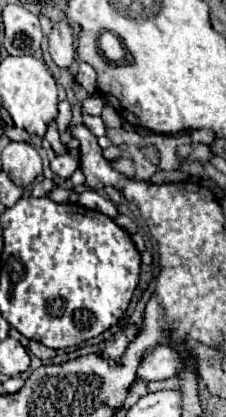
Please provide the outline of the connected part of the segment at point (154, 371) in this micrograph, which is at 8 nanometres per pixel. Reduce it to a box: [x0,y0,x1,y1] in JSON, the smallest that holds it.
[136,345,182,381]

